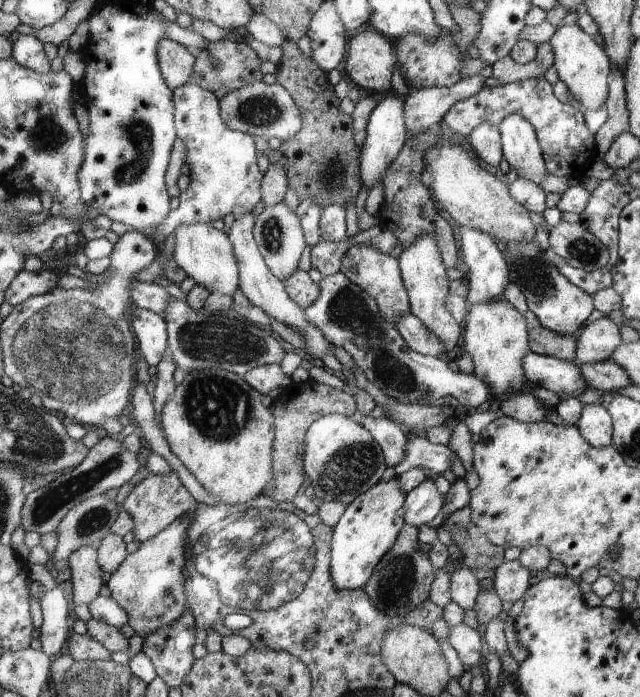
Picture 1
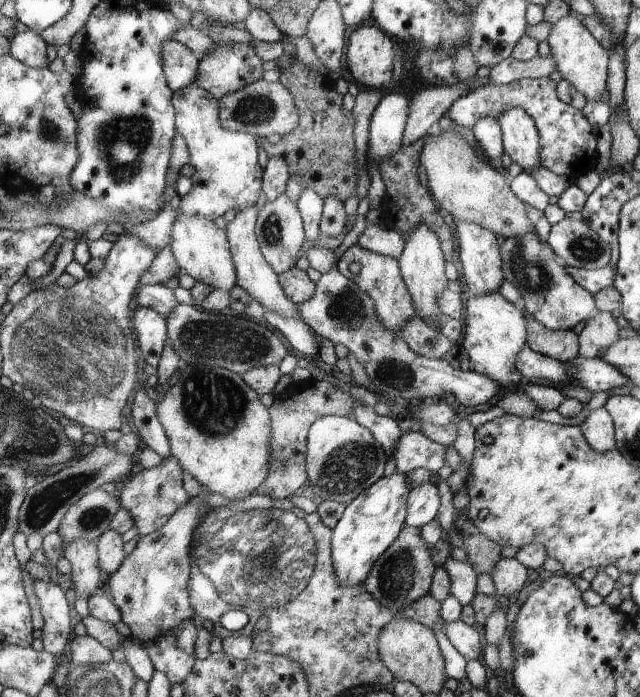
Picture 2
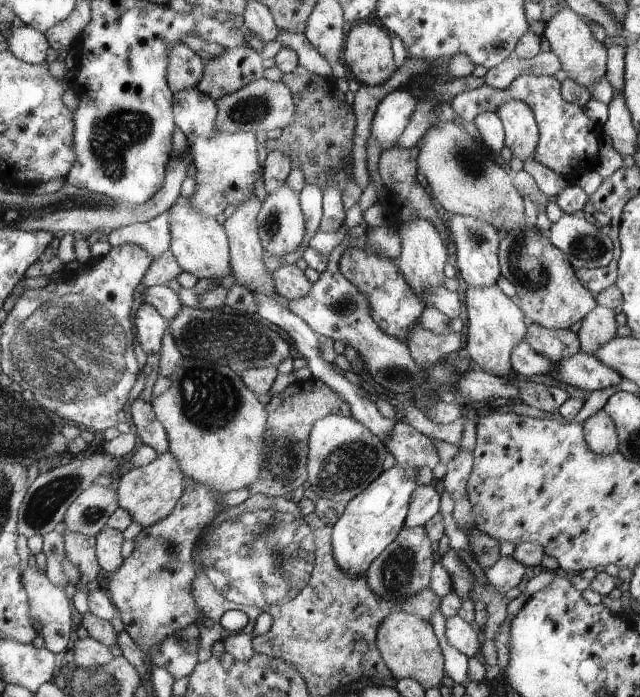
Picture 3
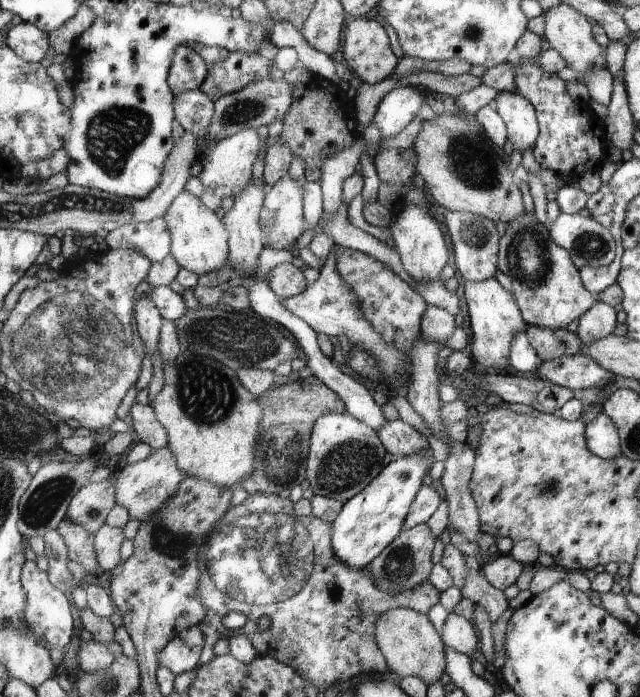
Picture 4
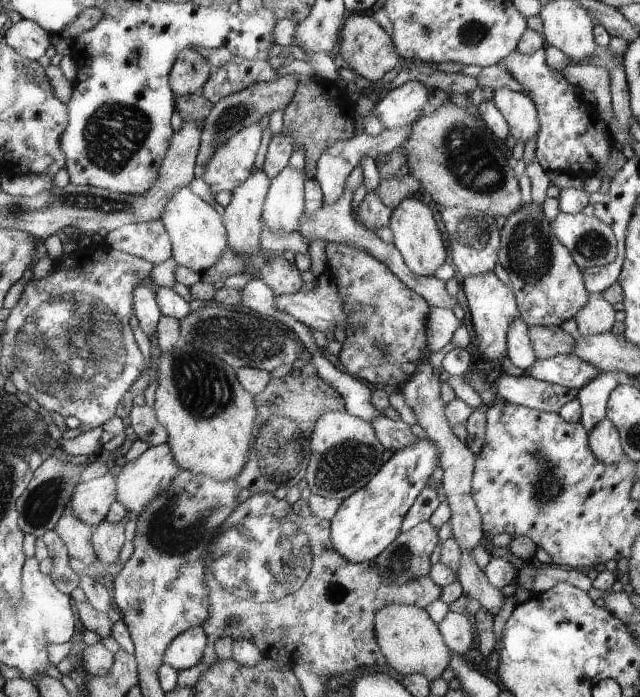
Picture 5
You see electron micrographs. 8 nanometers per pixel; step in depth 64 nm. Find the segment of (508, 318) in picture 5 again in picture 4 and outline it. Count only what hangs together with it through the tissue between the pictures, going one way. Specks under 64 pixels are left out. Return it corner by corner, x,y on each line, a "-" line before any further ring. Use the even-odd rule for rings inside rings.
492,277
486,281
466,281
464,298
468,305
468,320
470,320
470,332
472,332
468,348
474,360
484,368
508,371
513,339
526,330
522,310
520,306
516,306
512,292
507,291
495,277

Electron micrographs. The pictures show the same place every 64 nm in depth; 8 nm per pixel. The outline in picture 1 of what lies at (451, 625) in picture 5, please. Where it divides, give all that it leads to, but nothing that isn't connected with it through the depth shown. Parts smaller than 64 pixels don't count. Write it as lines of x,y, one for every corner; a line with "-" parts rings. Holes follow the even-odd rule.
463,622
451,628
447,640
458,653
460,660
468,667
478,667
486,651
483,638
476,629

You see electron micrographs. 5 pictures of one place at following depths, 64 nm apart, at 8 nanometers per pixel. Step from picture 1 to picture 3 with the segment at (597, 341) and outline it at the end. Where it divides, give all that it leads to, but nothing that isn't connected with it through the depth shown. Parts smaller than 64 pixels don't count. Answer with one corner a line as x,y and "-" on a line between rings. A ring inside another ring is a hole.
597,306
583,318
582,327
577,333
580,351
594,355
608,341
616,336
616,320
609,308

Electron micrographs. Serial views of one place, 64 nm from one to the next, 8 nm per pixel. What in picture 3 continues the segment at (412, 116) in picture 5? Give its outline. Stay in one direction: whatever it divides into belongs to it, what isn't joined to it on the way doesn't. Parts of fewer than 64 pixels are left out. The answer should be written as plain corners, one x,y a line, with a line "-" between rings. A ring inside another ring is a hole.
393,90
380,101
371,122
371,137
383,151
396,147
416,107
417,99
406,90

